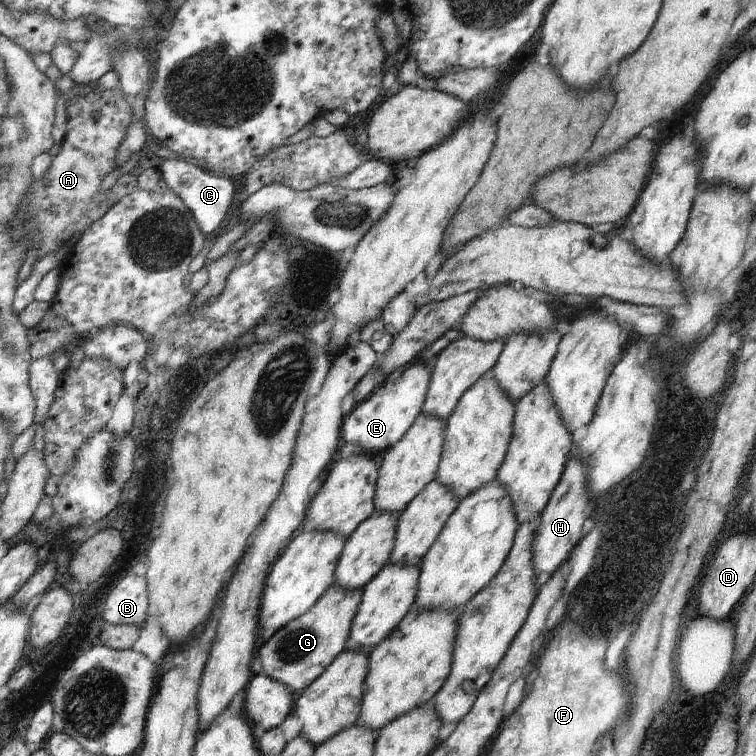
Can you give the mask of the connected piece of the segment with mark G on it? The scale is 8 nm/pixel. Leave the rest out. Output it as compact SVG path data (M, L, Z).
M333 585L313 609L289 625L276 630L268 641L261 645L258 657L267 677L282 682L295 692L309 689L327 667L345 650L350 640L355 617L362 605L363 589L347 590Z

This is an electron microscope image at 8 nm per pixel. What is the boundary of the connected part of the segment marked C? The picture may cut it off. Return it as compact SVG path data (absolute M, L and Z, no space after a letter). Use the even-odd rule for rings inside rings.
M159 158L159 160L159 172L161 172L164 182L183 199L183 202L186 202L195 215L201 230L205 234L217 232L217 228L221 226L221 222L225 220L225 216L233 204L233 196L235 196L233 180L206 171L203 167L186 162L185 159Z

